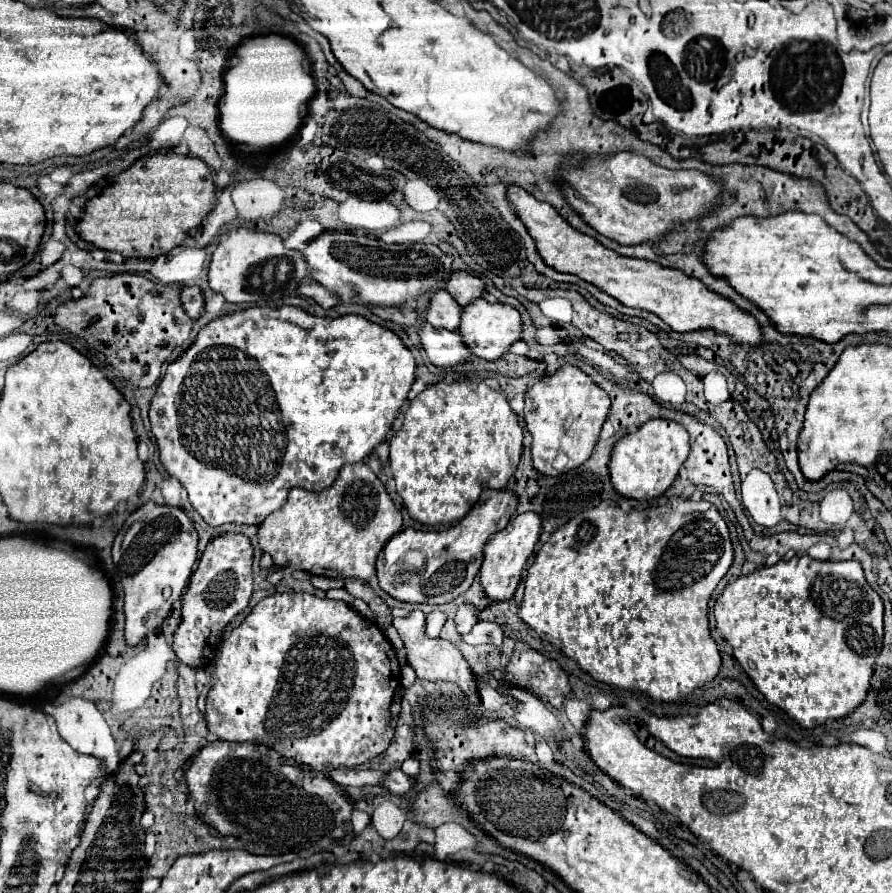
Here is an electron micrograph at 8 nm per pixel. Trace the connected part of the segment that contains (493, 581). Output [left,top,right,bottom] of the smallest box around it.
[479,512,541,600]

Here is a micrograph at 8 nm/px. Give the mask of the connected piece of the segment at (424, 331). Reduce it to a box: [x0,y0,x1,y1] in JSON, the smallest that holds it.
[417,322,471,368]

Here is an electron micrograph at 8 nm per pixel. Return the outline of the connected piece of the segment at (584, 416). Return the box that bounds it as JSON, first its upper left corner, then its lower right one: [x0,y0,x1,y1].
[525,366,609,476]

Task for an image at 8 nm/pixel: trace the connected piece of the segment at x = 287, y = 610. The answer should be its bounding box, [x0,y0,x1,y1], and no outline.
[205,592,401,772]

